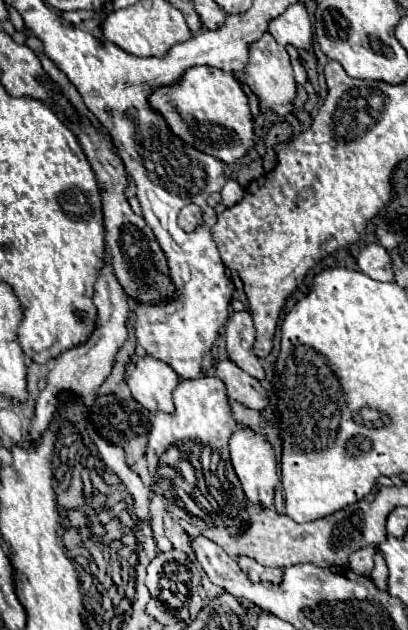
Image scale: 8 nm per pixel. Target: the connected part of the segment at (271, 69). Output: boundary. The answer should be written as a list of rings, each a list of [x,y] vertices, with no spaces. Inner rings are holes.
[[[265,32],[261,40],[253,42],[249,48],[249,64],[243,70],[243,84],[247,84],[261,100],[261,108],[265,110],[273,110],[281,116],[287,116],[293,112],[293,98],[295,98],[295,78],[293,78],[293,68],[291,68],[291,60],[289,54],[285,50],[285,46],[277,44],[275,38]]]

